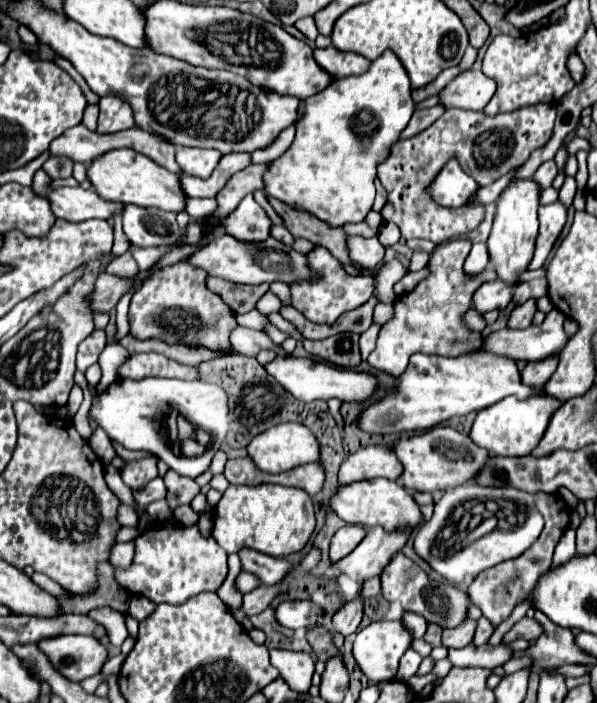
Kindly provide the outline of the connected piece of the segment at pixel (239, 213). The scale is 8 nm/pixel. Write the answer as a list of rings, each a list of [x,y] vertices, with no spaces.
[[[254,194],[244,196],[238,208],[226,218],[224,230],[238,240],[246,242],[262,242],[270,236],[270,218],[254,200]]]

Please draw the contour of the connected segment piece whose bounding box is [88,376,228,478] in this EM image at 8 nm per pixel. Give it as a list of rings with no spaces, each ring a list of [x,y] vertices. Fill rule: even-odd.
[[[146,378],[146,380],[114,380],[104,392],[98,392],[92,396],[92,404],[88,410],[88,418],[100,426],[110,440],[122,444],[128,450],[150,450],[156,456],[160,456],[168,468],[176,470],[182,476],[196,478],[202,472],[208,470],[212,456],[224,442],[226,430],[228,430],[228,398],[226,392],[216,386],[202,380],[178,380],[178,378]],[[168,408],[178,408],[180,414],[186,416],[186,420],[194,428],[202,428],[204,432],[212,434],[212,446],[204,450],[204,454],[186,458],[172,452],[172,448],[164,440],[160,414]]]

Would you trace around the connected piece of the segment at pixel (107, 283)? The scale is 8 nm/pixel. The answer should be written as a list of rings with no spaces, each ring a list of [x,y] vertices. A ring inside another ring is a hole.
[[[106,272],[98,274],[98,280],[94,282],[94,290],[90,292],[90,310],[92,312],[110,312],[116,308],[116,302],[126,292],[130,280],[122,280],[116,276],[110,276]]]

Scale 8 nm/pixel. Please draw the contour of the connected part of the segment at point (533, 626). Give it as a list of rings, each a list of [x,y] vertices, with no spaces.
[[[522,618],[522,620],[518,620],[518,624],[512,626],[512,630],[504,636],[504,640],[506,640],[506,642],[508,642],[510,638],[536,640],[540,632],[542,632],[542,624],[538,624],[536,618]]]

